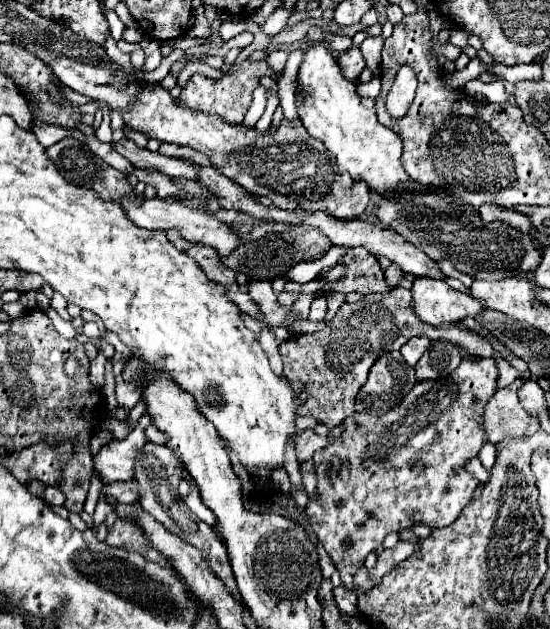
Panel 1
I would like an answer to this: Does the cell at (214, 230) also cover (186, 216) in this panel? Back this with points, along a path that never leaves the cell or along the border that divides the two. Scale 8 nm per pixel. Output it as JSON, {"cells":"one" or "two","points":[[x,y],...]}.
{"cells":"one","points":[[202,221]]}

